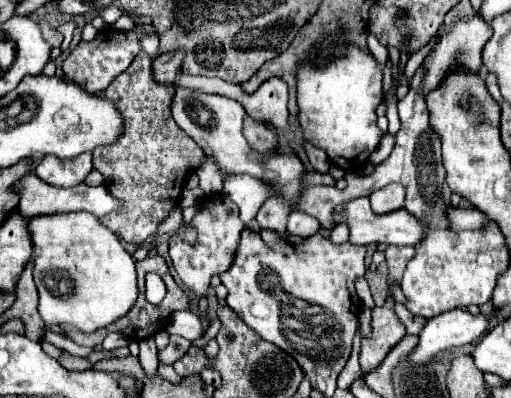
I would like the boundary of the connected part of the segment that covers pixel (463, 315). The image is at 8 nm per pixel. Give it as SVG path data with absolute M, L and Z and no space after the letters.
M449 310L431 318L419 336L419 346L409 354L409 360L425 364L441 350L475 342L491 330L491 316L493 314L473 316L465 310Z

